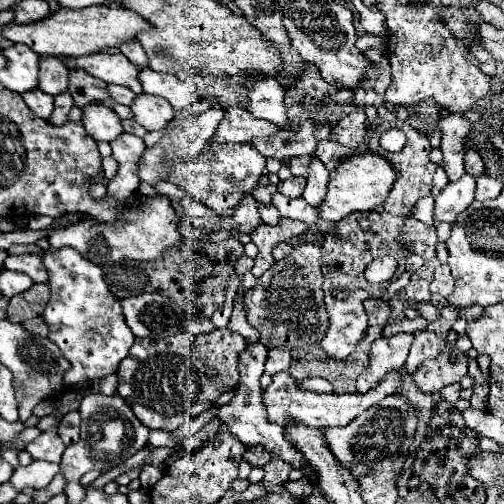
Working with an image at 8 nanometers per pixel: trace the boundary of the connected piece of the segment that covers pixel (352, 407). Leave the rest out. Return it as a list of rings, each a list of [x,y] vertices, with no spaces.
[[[277,373],[273,375],[271,385],[263,391],[263,405],[267,409],[269,421],[287,427],[289,419],[293,423],[303,423],[307,427],[339,427],[339,425],[347,425],[353,417],[357,417],[363,409],[377,405],[383,397],[395,393],[401,385],[401,377],[399,373],[389,373],[375,389],[367,391],[367,393],[347,393],[347,395],[323,395],[323,393],[313,393],[313,391],[305,391],[297,385],[297,381],[289,375],[289,373]]]

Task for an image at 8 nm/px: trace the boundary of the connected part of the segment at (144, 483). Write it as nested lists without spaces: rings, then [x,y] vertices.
[[[143,465],[141,475],[139,475],[141,487],[143,487],[143,489],[149,489],[151,485],[155,485],[155,481],[159,481],[161,475],[163,475],[163,469],[159,469],[159,467],[155,467],[155,465]]]

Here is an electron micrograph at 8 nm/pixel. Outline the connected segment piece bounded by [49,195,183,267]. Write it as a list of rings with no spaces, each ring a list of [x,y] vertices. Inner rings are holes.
[[[147,197],[147,201],[141,201],[143,209],[135,209],[135,213],[127,213],[127,221],[121,221],[119,225],[103,225],[95,219],[79,221],[75,225],[69,225],[65,229],[55,229],[49,235],[49,243],[53,249],[71,247],[77,249],[87,261],[105,267],[109,263],[119,261],[155,261],[161,259],[167,251],[177,247],[183,237],[177,227],[177,215],[171,209],[169,197]]]

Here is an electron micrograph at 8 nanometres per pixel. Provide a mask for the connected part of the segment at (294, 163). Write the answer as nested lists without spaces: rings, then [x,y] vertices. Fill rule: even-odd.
[[[295,157],[295,159],[291,159],[291,161],[289,161],[291,173],[293,173],[293,175],[301,175],[301,177],[305,177],[311,159],[313,159],[313,157]]]

